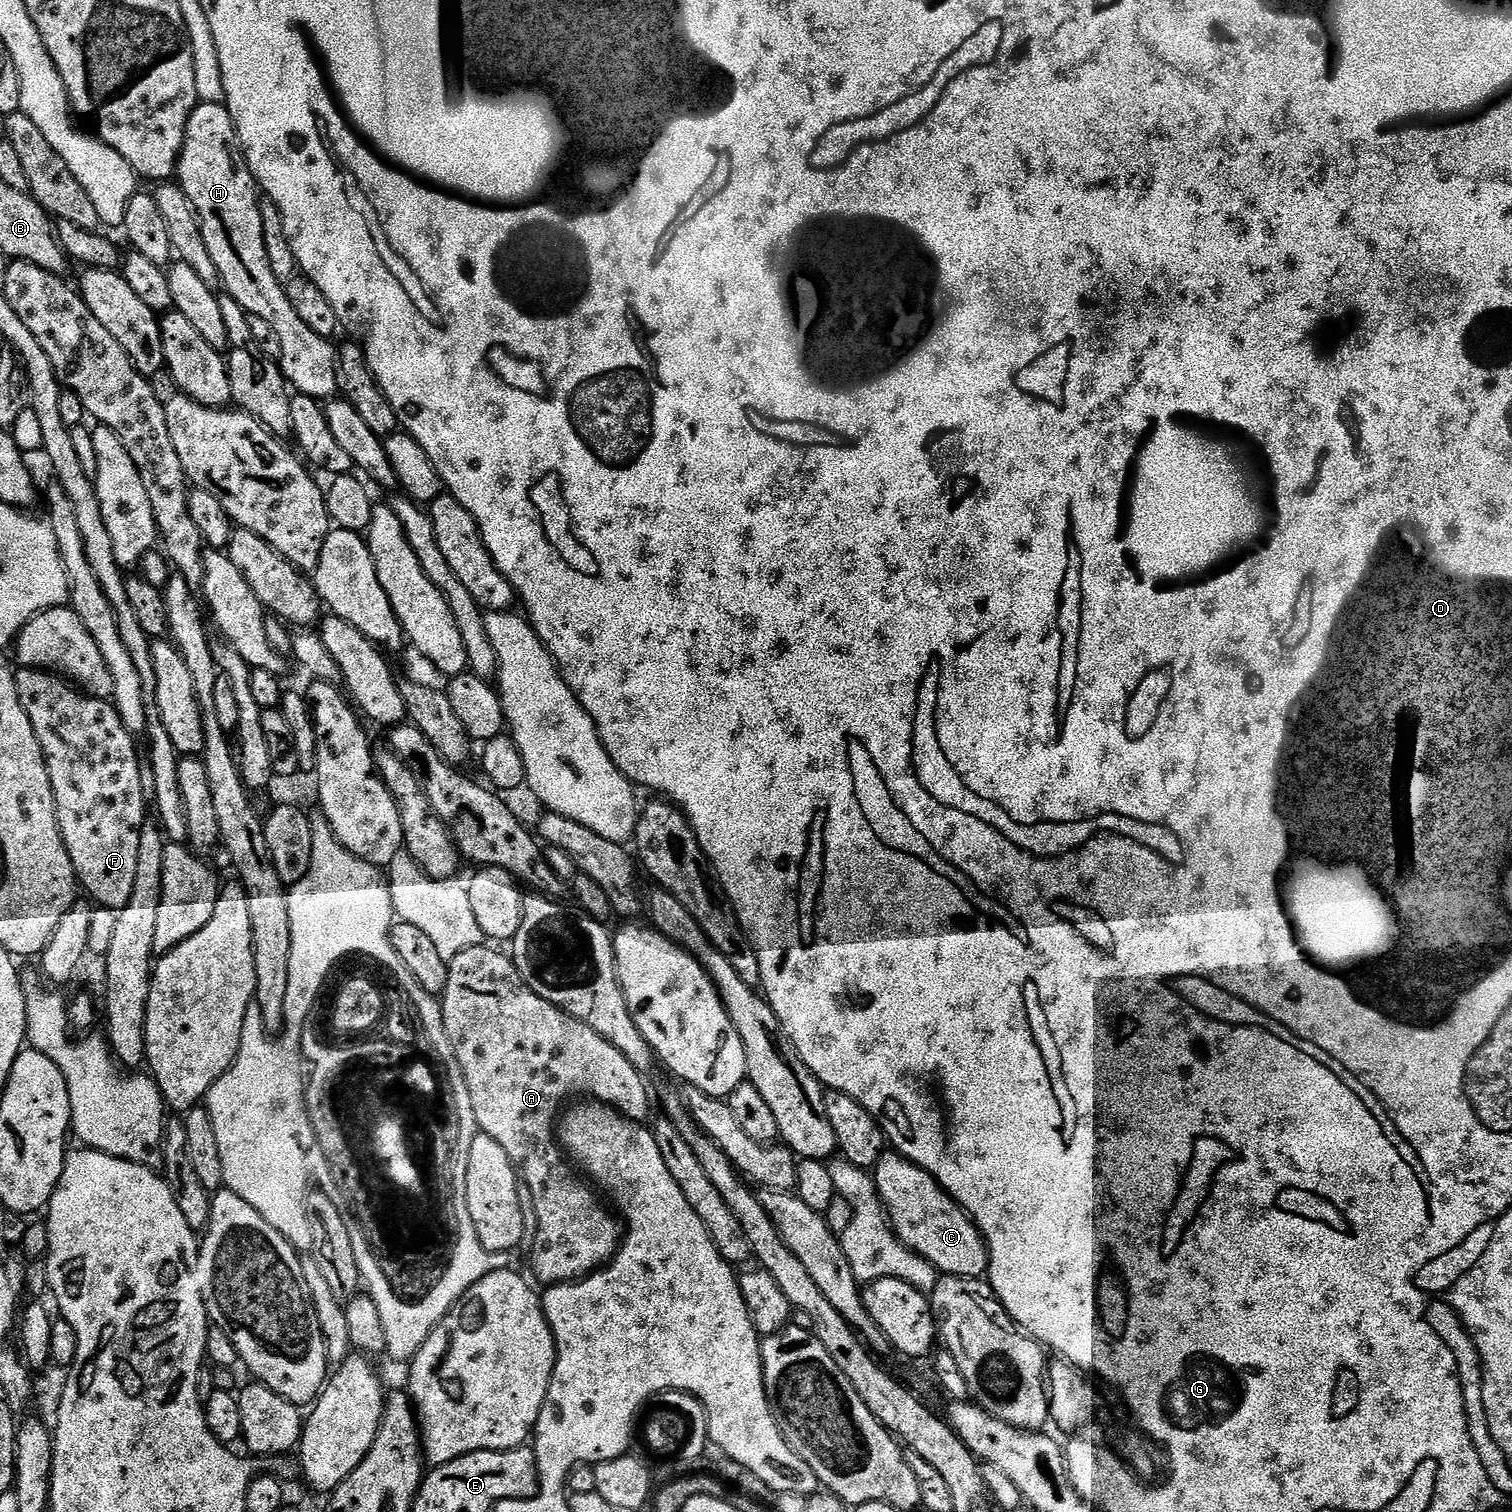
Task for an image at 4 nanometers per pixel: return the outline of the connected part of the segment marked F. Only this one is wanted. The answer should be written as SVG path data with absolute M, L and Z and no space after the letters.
M20 668L16 672L16 689L22 710L26 710L30 726L34 726L42 754L46 758L46 770L54 790L56 821L76 871L79 887L83 891L85 888L101 908L124 908L126 902L130 902L130 894L134 894L134 878L138 871L138 838L146 823L146 776L140 773L141 757L140 760L136 757L137 737L128 732L126 726L122 726L122 718L115 704L86 696L69 681L45 669Z

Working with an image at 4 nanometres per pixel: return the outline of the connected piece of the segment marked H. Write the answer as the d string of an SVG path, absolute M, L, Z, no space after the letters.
M197 103L190 114L186 126L184 149L180 152L180 163L176 166L176 176L182 190L186 190L186 198L194 206L200 218L202 238L206 238L206 250L210 250L210 258L214 258L214 266L218 266L220 283L223 291L238 302L248 315L257 315L273 324L278 334L278 343L282 346L282 354L278 359L284 379L299 395L309 396L321 402L327 402L337 395L338 387L338 348L329 337L314 334L302 318L298 318L298 310L290 306L285 285L274 278L274 270L270 270L270 258L266 258L266 242L262 234L262 214L260 213L261 193L254 174L250 170L248 160L244 157L244 147L240 145L240 135L234 126L234 118L230 118L228 105Z

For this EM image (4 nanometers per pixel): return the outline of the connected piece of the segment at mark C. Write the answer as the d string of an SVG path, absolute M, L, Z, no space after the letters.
M886 1150L880 1155L880 1160L875 1166L874 1179L892 1231L911 1252L916 1252L922 1258L929 1260L937 1273L946 1276L980 1278L987 1273L988 1246L984 1243L984 1236L972 1217L956 1203L954 1197L925 1168L919 1168L916 1163L907 1160L895 1150Z

